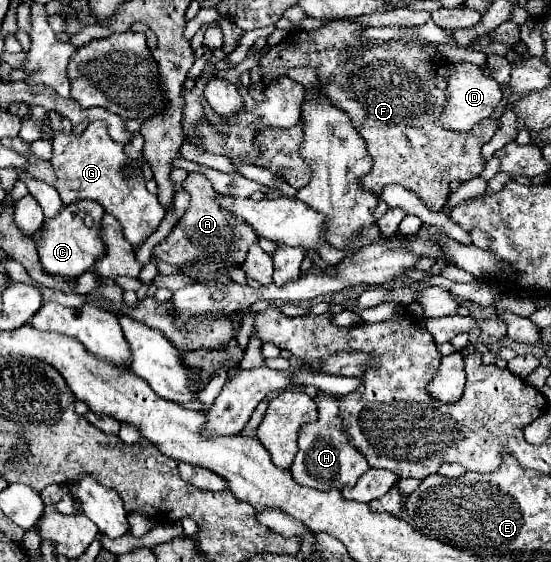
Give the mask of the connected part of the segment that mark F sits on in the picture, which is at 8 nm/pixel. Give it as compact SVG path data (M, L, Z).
M333 20L313 32L293 32L291 38L285 38L281 44L273 46L271 52L261 60L263 82L269 84L271 80L285 76L287 70L295 66L315 66L319 70L321 94L327 96L333 106L339 106L341 110L349 112L353 126L367 142L367 152L373 158L373 168L367 176L361 178L361 184L375 196L379 196L387 184L399 184L407 190L413 190L431 210L441 210L447 200L447 194L451 192L451 180L465 182L483 172L485 160L481 158L481 148L493 138L499 124L497 120L487 118L467 132L443 130L443 126L439 126L439 110L443 110L443 102L447 100L447 74L451 72L453 64L437 50L417 44L417 36L407 36L403 38L405 42L399 44L361 48L359 38L363 28L367 26L357 22Z

